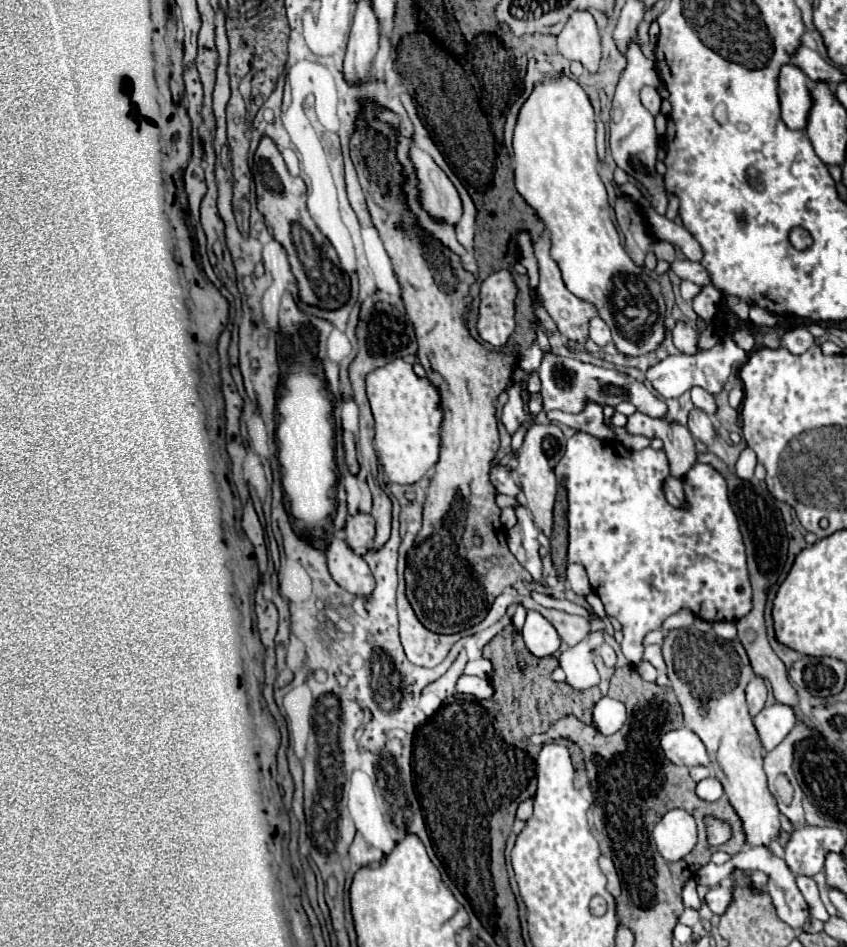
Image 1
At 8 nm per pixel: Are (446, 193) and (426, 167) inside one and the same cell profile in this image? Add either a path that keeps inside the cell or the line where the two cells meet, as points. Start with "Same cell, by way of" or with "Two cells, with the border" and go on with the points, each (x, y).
Same cell, by way of (435, 173)

